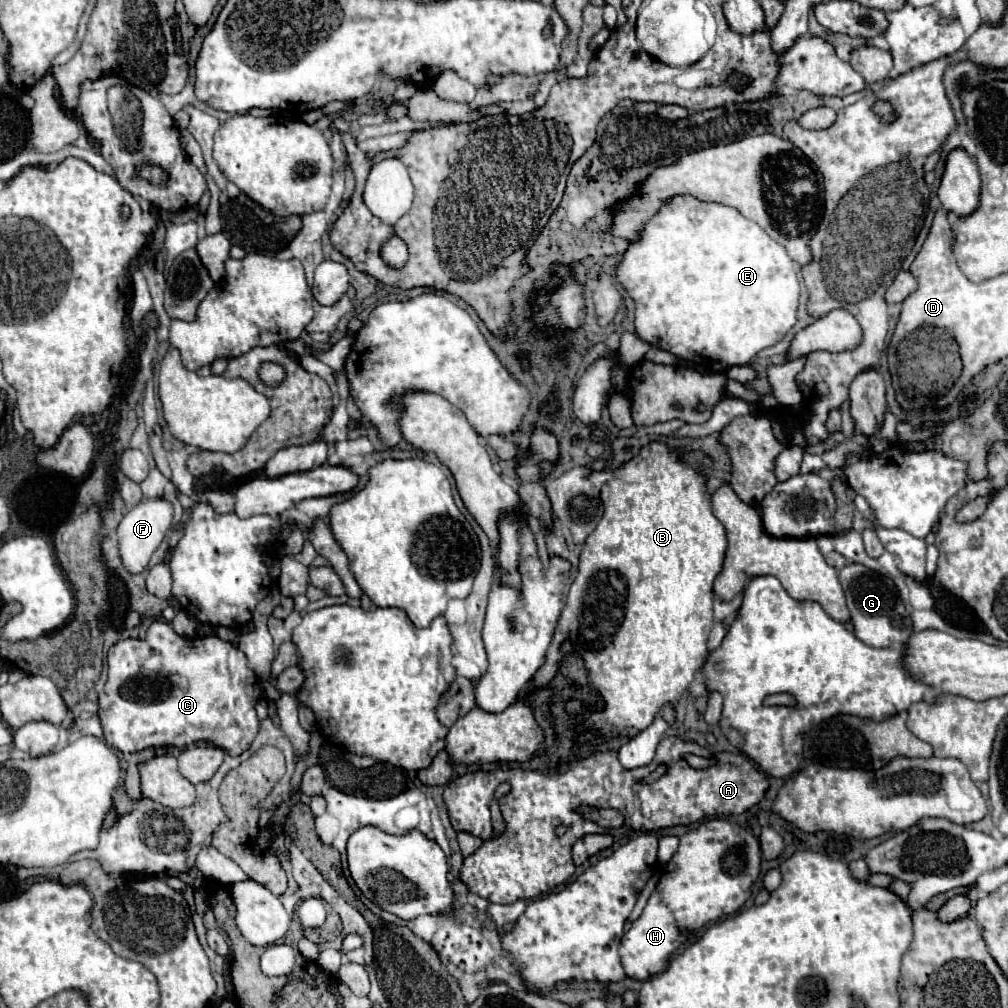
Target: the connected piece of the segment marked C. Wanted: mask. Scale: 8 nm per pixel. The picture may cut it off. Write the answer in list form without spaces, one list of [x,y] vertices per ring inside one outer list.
[[[154,622],[144,640],[128,638],[108,650],[108,682],[100,694],[100,722],[106,744],[124,754],[132,754],[150,746],[188,746],[210,740],[214,746],[228,750],[230,756],[238,756],[258,732],[258,716],[254,710],[254,704],[262,695],[258,682],[236,644],[216,636],[182,638],[168,622]]]

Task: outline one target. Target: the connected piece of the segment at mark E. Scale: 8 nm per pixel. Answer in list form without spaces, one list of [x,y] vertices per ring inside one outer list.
[[[692,196],[672,198],[644,226],[640,240],[630,244],[618,266],[618,282],[636,302],[637,335],[656,348],[700,364],[708,372],[748,364],[760,350],[778,344],[798,320],[800,286],[796,264],[786,254],[786,248],[736,208],[702,202]]]

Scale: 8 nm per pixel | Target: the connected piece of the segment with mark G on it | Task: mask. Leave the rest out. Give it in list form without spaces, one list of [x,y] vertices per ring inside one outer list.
[[[850,564],[838,570],[840,584],[846,592],[848,608],[852,614],[852,624],[854,624],[854,634],[868,646],[874,648],[894,648],[894,646],[904,646],[908,644],[912,636],[912,620],[910,614],[904,608],[904,602],[900,600],[900,594],[894,586],[894,582],[878,572],[868,570],[862,564]]]

